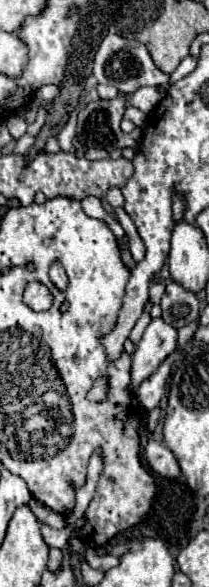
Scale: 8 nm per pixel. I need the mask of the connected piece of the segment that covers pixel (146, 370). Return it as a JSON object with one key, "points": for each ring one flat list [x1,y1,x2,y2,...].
{"points":[[154,318,144,330,142,340,132,354,130,370,130,390,136,390,142,380,156,372,156,368,176,350,176,330,162,318]]}

